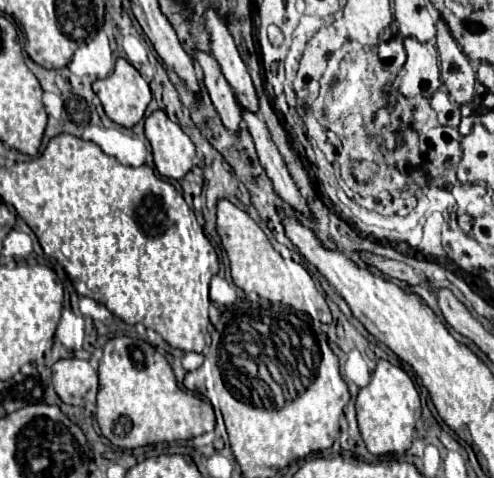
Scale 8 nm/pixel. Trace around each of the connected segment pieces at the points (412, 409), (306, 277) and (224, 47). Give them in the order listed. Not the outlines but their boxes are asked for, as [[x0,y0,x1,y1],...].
[[356,360,420,454],[216,200,332,324],[206,10,260,112]]

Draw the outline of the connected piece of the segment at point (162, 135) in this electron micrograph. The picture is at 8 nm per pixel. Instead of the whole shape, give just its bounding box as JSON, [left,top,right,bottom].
[146,110,196,180]

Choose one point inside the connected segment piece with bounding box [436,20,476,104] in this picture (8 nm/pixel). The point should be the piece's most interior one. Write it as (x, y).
(458, 76)

